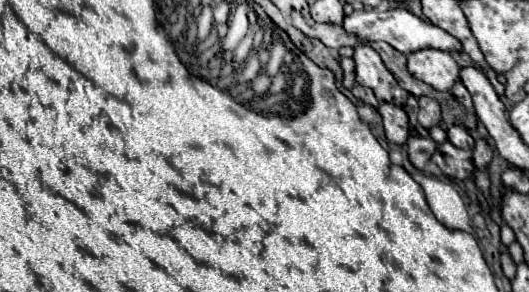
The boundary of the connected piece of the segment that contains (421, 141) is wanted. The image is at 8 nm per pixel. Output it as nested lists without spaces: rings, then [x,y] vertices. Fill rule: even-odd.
[[[411,136],[405,142],[405,146],[407,146],[409,160],[417,170],[425,168],[425,164],[429,162],[429,158],[433,156],[433,152],[437,148],[437,144],[431,138],[421,138],[421,136]]]

